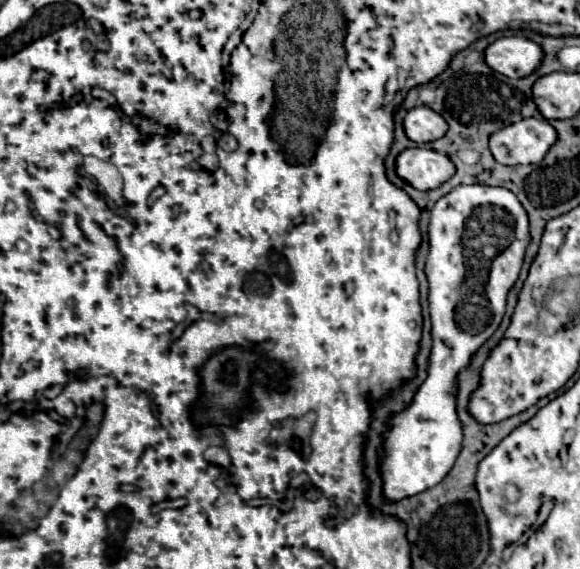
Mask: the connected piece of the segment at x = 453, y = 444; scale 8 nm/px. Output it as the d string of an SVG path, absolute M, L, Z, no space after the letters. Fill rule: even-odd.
M459 185L435 203L429 221L429 243L431 247L425 263L433 325L429 375L413 397L411 407L393 415L391 431L385 433L383 441L385 461L381 469L385 477L385 493L395 501L437 485L451 471L461 451L463 429L455 409L457 375L497 331L505 315L507 293L519 279L525 249L529 245L529 219L519 199L505 187ZM493 261L495 271L489 277Z

